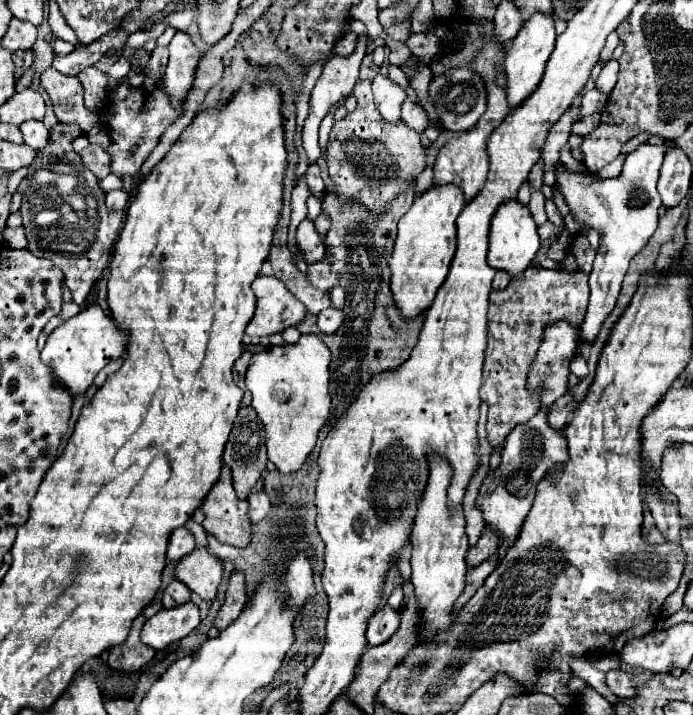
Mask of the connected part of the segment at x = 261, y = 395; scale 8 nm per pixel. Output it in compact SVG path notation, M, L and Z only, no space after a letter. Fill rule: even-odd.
M305 334L295 344L273 346L253 354L245 384L253 396L253 410L265 426L267 454L279 472L297 472L315 446L319 428L329 418L329 364L331 352L315 334Z

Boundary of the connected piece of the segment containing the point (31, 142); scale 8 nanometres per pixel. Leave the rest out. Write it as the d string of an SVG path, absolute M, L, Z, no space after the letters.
M33 120L33 122L25 122L19 126L23 132L23 140L27 146L39 150L41 146L45 146L45 142L49 140L49 130L43 126L43 122Z

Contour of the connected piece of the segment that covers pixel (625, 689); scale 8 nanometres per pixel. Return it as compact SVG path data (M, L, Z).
M623 670L607 672L607 686L619 698L635 698L635 684L633 684L631 676L625 674Z

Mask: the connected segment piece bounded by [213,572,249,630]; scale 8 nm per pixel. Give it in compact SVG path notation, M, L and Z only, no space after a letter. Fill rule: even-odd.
M233 572L231 578L229 578L229 584L227 584L225 602L223 602L223 606L221 606L213 624L219 630L225 630L243 612L247 600L249 600L249 594L247 594L247 588L245 588L245 574L243 572Z

